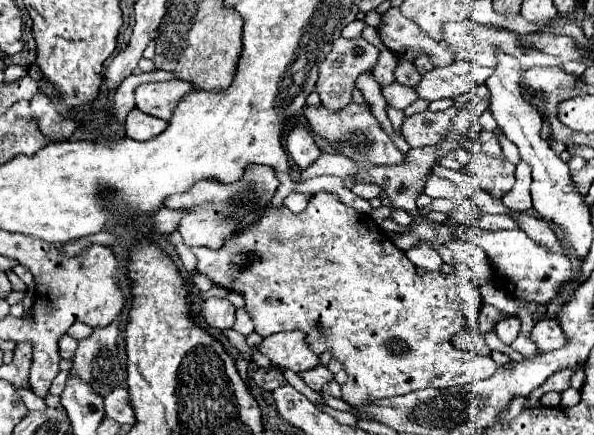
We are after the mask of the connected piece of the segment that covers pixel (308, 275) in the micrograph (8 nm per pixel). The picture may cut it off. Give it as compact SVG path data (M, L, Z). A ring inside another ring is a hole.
M319 192L309 200L309 206L301 212L301 214L293 214L287 206L269 206L265 208L265 216L261 216L261 220L257 220L257 224L253 224L253 228L249 228L249 232L237 232L237 236L233 236L233 240L225 240L221 250L211 250L211 248L191 248L193 254L197 256L197 272L207 276L215 286L227 288L231 292L239 292L245 300L245 310L249 312L253 324L255 324L255 332L263 338L283 332L283 330L303 330L307 334L307 340L311 344L311 348L317 354L323 354L325 350L333 352L333 358L337 358L339 362L343 362L343 368L347 370L347 382L341 386L343 392L343 400L347 404L363 404L363 402L373 402L373 400L381 400L381 398L391 398L391 396L401 396L407 392L415 392L415 390L423 390L423 388L451 388L451 386L459 386L459 384L469 384L473 380L479 378L489 378L493 376L497 364L493 362L493 358L483 358L483 356L475 356L471 352L459 350L451 344L451 338L463 330L471 330L478 334L479 316L482 307L482 298L479 288L475 286L475 282L471 280L461 280L459 276L455 276L453 267L444 263L440 270L428 272L426 274L417 274L417 268L409 262L409 258L405 256L403 250L399 250L391 238L387 234L381 232L381 228L367 218L367 214L357 212L351 206L345 206L337 200L337 196L331 196L327 192ZM235 254L247 254L251 260L243 266L237 266L233 262ZM315 326L321 326L323 332L317 332Z

